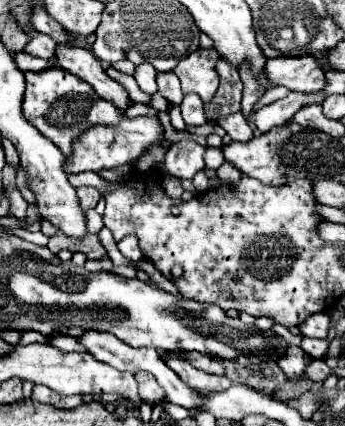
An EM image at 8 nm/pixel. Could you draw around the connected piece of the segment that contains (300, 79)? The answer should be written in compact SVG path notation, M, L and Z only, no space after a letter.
M315 57L267 59L263 67L263 77L275 87L283 85L291 91L305 91L305 93L319 91L325 85L323 69L317 65Z

